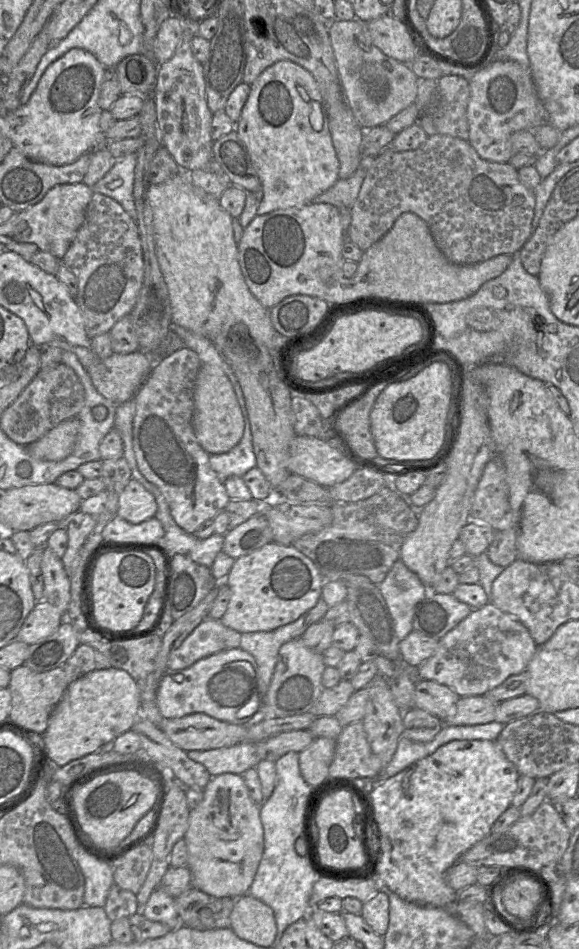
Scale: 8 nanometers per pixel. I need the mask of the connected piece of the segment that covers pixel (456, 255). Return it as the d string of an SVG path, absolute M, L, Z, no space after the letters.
M443 134L430 135L415 150L397 151L388 147L372 157L374 160L365 172L358 197L350 207L347 229L347 240L362 251L379 241L404 212L422 218L444 256L459 265L480 263L500 254L513 255L533 233L534 191L520 182L518 170L512 165L482 159L466 140Z

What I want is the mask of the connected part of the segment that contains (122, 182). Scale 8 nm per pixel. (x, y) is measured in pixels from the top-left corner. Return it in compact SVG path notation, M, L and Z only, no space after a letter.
M137 154L117 157L110 171L94 184L91 189L117 201L129 216L137 221L137 211L133 197Z

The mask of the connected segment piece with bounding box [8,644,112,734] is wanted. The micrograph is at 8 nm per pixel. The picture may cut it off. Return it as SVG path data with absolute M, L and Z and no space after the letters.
M83 644L76 648L67 661L55 669L38 673L24 665L19 666L10 672L8 689L11 693L11 706L8 717L32 733L45 732L49 717L68 686L91 671L110 667L112 666L106 656L91 646Z

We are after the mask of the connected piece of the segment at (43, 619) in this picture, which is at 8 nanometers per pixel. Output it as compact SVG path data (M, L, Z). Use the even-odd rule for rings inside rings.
M45 600L39 601L24 620L15 640L35 644L53 634L63 620L65 614L56 606Z

